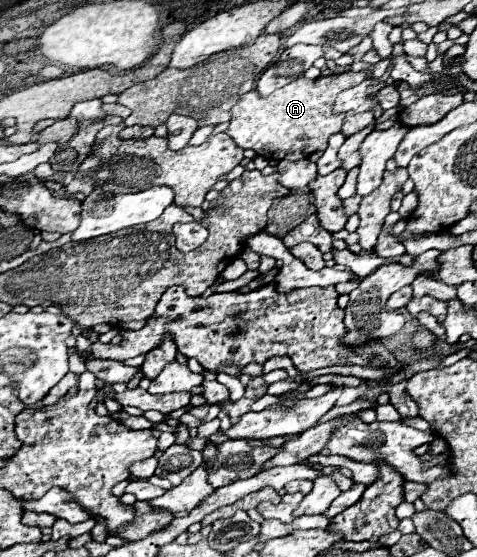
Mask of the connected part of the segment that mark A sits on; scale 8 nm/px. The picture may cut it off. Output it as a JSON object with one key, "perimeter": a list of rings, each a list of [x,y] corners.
{"perimeter":[[[353,70],[343,74],[319,76],[315,80],[299,76],[297,80],[275,90],[267,98],[261,98],[255,90],[247,92],[231,110],[233,116],[227,134],[235,140],[237,146],[251,148],[267,160],[307,158],[317,150],[325,150],[329,136],[341,131],[345,114],[331,114],[331,106],[337,94],[355,84],[361,84],[365,78],[365,72]]]}

